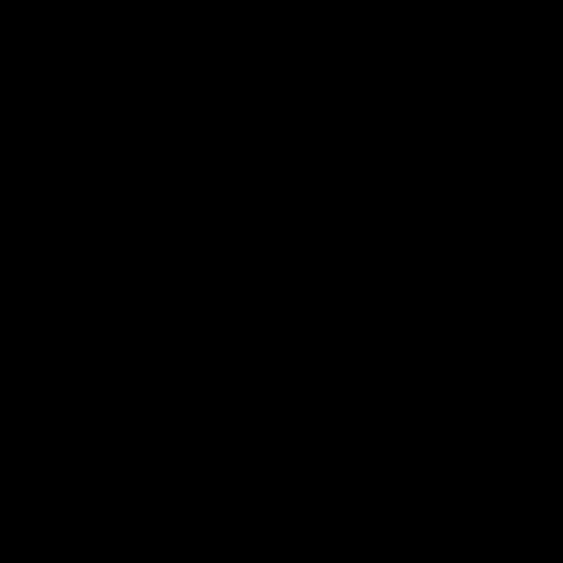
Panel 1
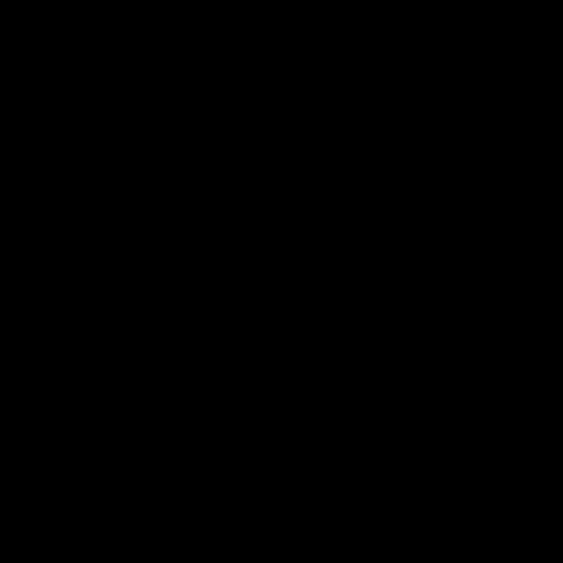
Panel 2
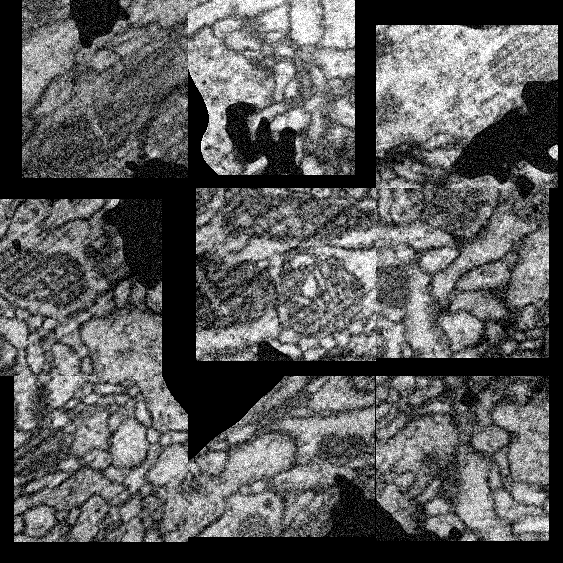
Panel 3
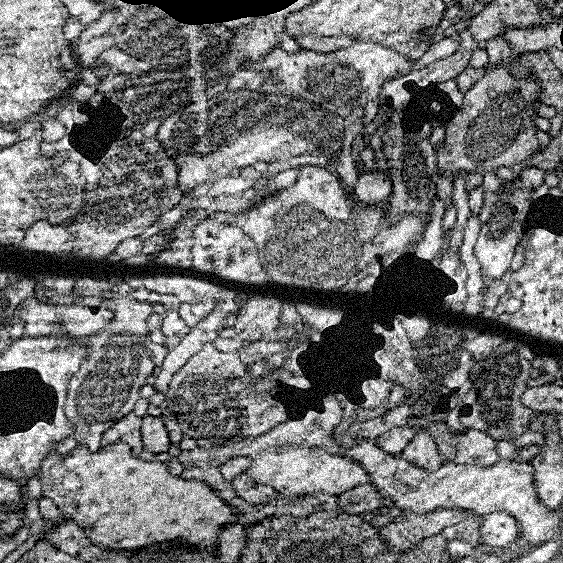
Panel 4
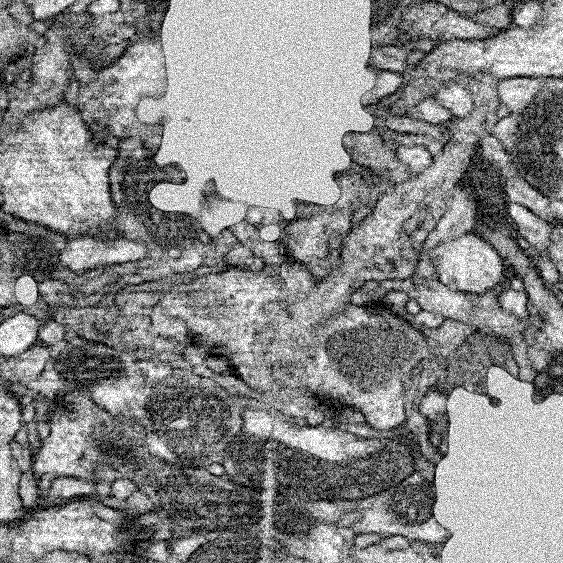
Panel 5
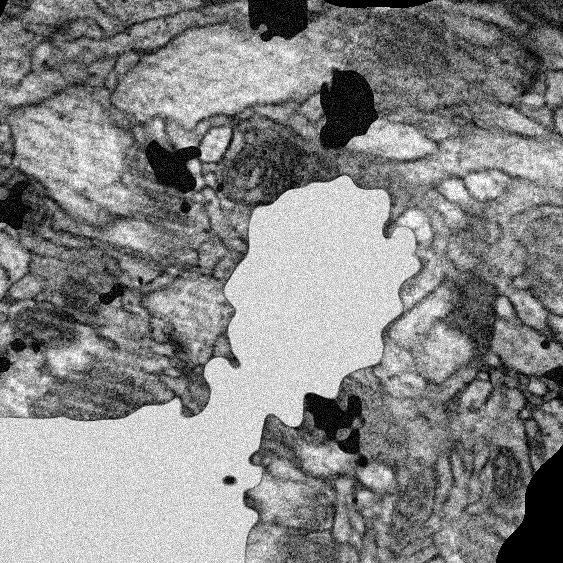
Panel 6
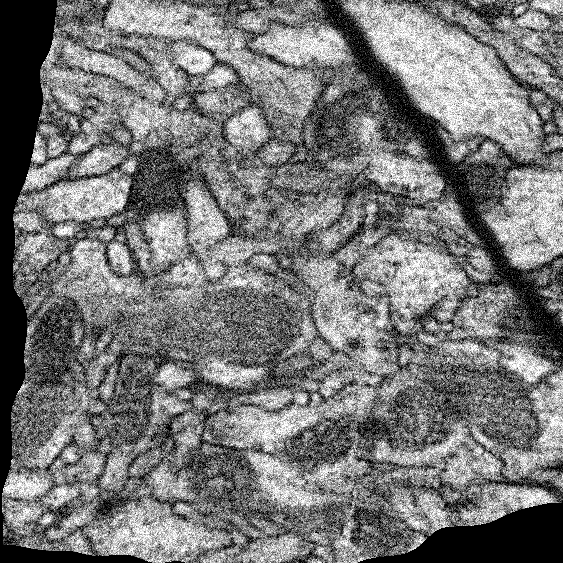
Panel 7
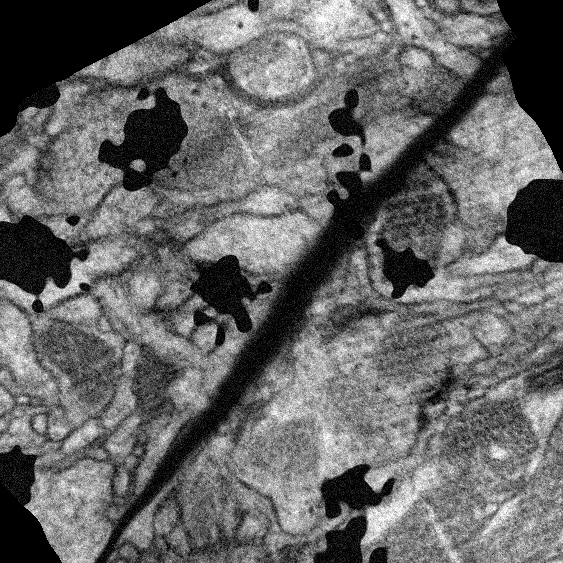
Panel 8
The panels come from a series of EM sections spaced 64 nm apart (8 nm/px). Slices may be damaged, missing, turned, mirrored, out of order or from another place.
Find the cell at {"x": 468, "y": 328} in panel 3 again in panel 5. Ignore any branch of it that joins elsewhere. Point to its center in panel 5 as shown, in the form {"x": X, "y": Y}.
{"x": 453, "y": 96}

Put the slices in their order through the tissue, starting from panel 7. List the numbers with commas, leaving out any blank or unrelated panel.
7, 6, 4, 5, 8, 3

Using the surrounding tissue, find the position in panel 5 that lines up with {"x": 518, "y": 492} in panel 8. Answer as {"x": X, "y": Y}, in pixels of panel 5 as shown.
{"x": 183, "y": 465}

